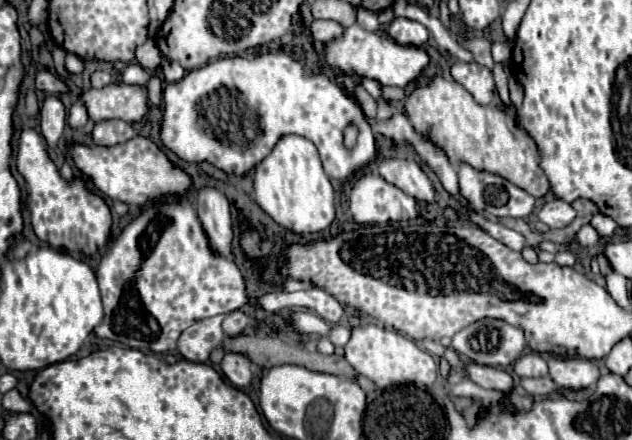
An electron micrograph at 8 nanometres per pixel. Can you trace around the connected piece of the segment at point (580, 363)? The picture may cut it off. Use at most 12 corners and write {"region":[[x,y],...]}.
{"region":[[549,357],[551,379],[561,389],[593,387],[601,376],[582,357]]}

